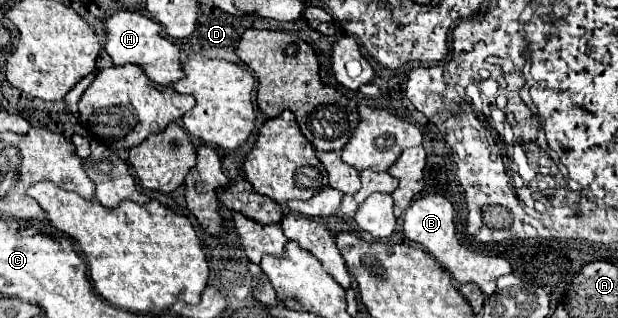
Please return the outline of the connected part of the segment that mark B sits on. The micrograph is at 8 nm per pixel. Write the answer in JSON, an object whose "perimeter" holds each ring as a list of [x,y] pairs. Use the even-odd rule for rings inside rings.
{"perimeter":[[[424,195],[416,199],[408,211],[404,213],[404,235],[426,247],[426,251],[438,261],[438,265],[448,271],[458,283],[476,283],[486,295],[496,291],[496,281],[502,275],[512,273],[512,265],[504,257],[492,257],[492,255],[478,255],[476,251],[466,249],[454,229],[454,205],[444,195]]]}

